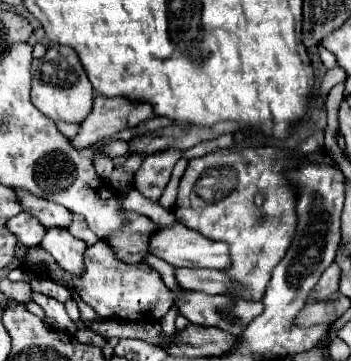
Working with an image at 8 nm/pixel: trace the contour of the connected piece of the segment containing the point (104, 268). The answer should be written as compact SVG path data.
M97 242L95 246L89 246L85 252L85 272L79 278L73 278L73 274L67 274L55 266L55 260L43 250L43 248L31 248L25 254L25 262L45 262L49 266L49 272L53 274L53 280L59 284L71 284L77 288L79 296L105 320L133 320L133 322L159 322L173 306L173 294L163 284L157 270L153 270L149 264L125 264L115 256L115 250L109 246L109 242Z

